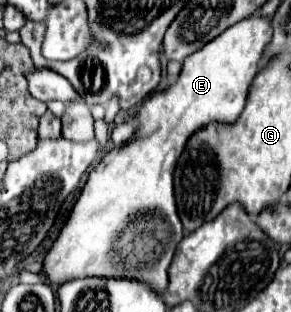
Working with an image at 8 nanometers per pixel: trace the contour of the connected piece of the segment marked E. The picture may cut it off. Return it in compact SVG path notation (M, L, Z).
M249 16L249 20L241 20L241 24L235 24L233 28L229 28L229 32L223 32L221 36L217 36L217 40L211 40L209 44L205 44L205 48L189 56L175 84L155 92L151 98L143 102L143 106L137 110L139 124L135 136L127 144L115 146L111 152L107 152L101 158L97 166L91 168L89 178L69 214L69 220L65 222L57 240L45 254L41 274L51 284L65 284L69 280L91 278L91 276L127 278L127 280L139 280L147 284L159 296L165 292L167 268L173 260L177 244L183 240L183 226L177 216L175 196L173 196L175 164L185 148L185 142L197 130L213 122L219 124L237 122L247 100L247 90L259 72L261 58L265 46L271 40L271 34L273 28L269 28L269 18Z

